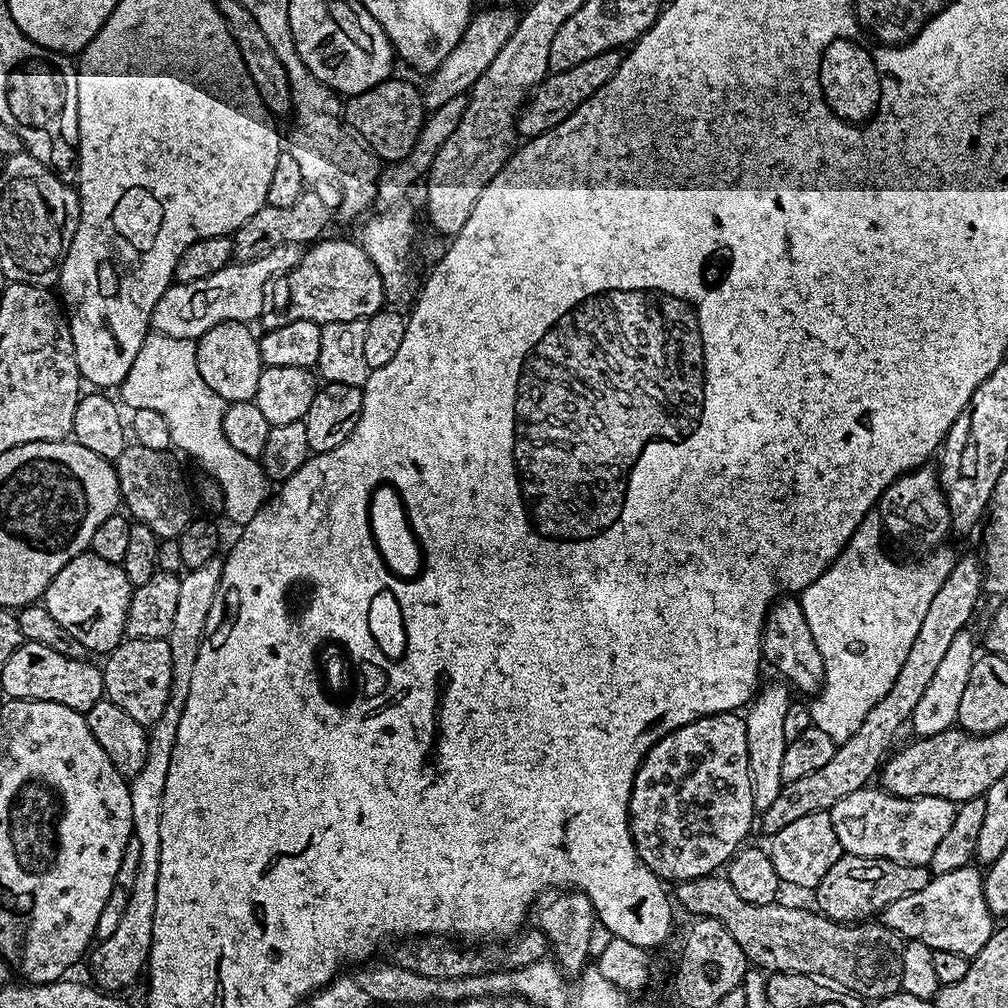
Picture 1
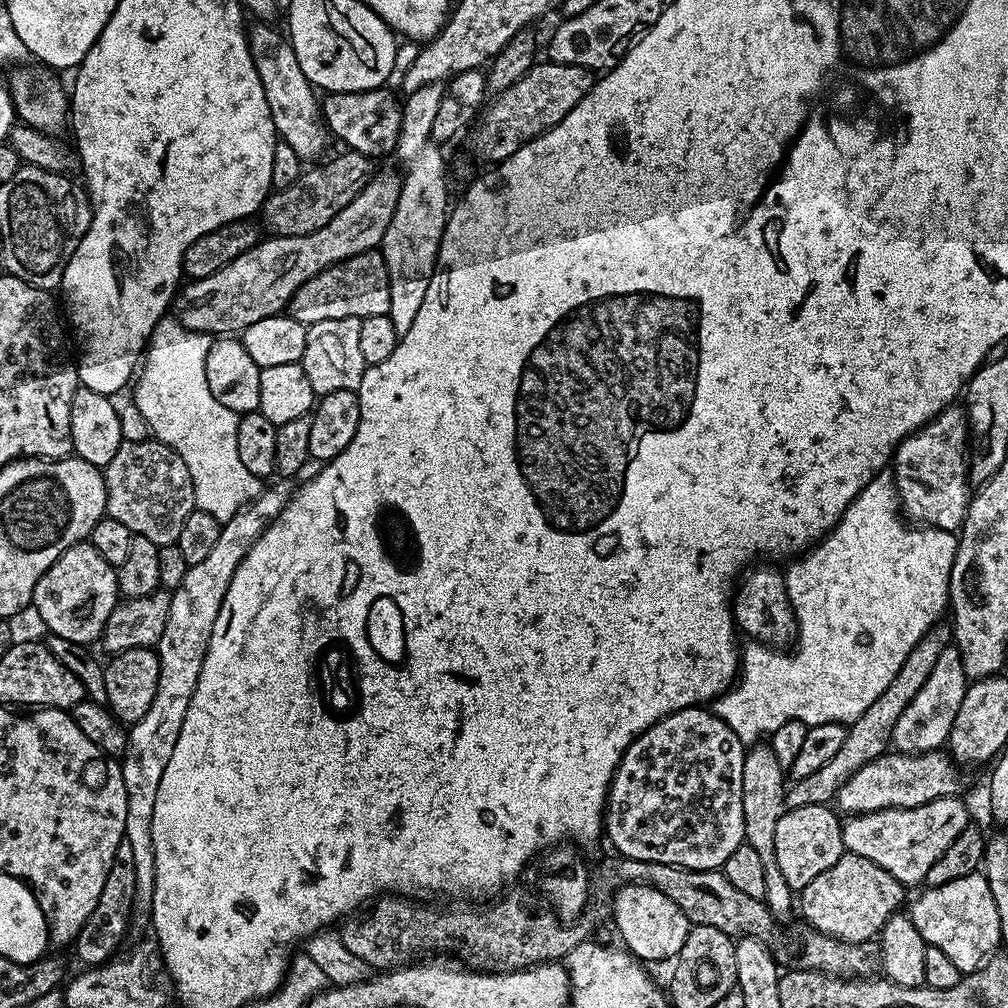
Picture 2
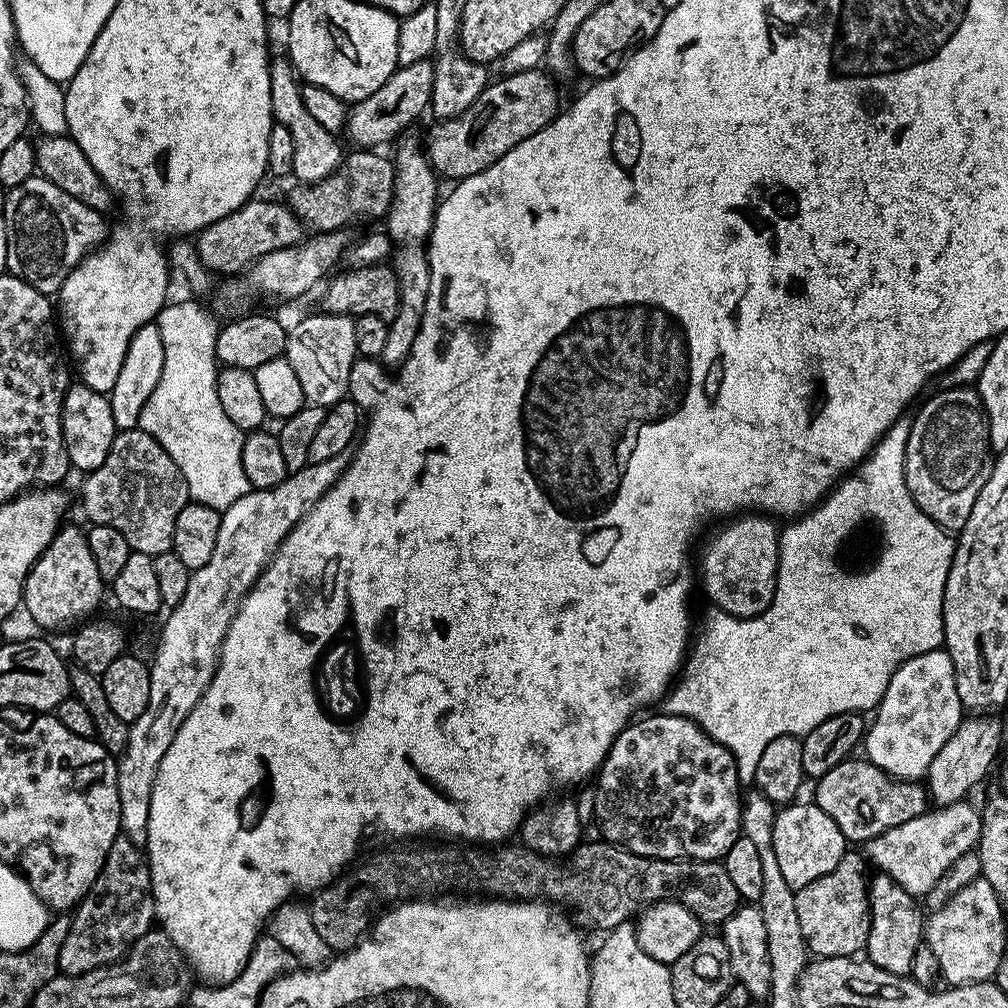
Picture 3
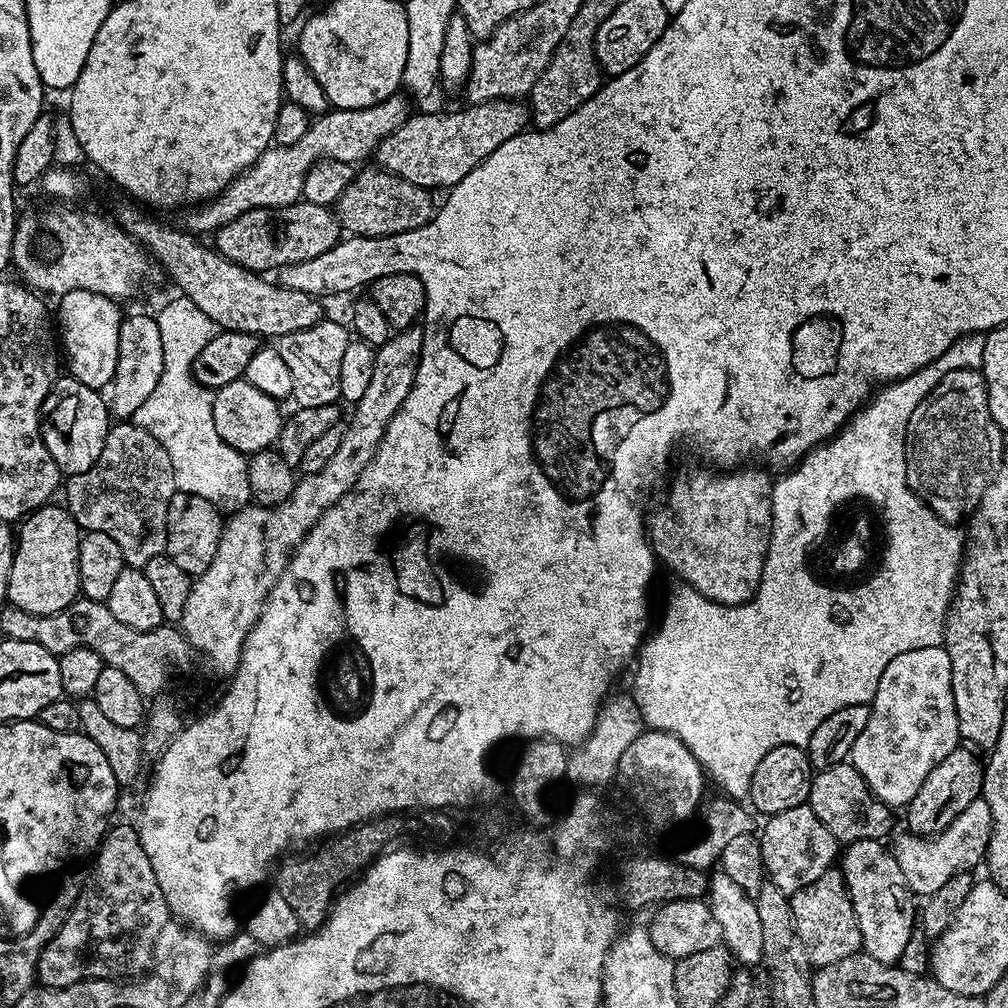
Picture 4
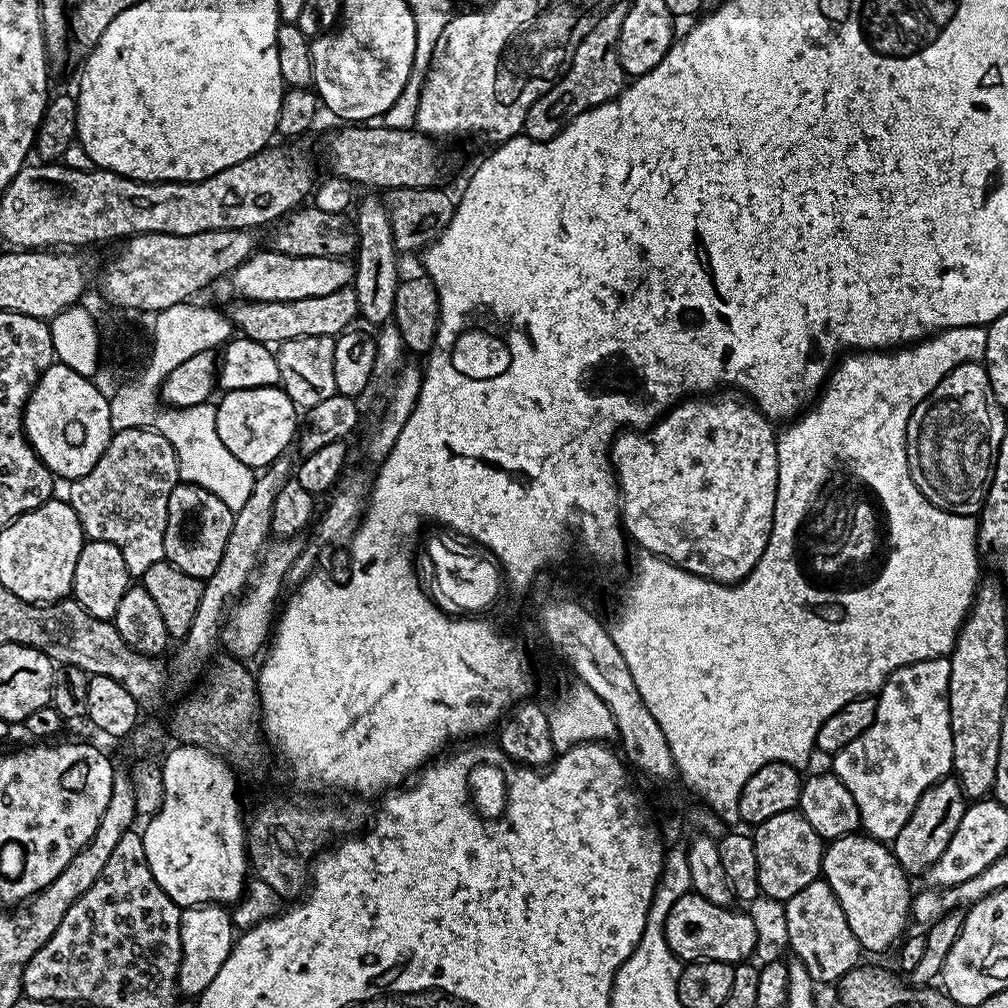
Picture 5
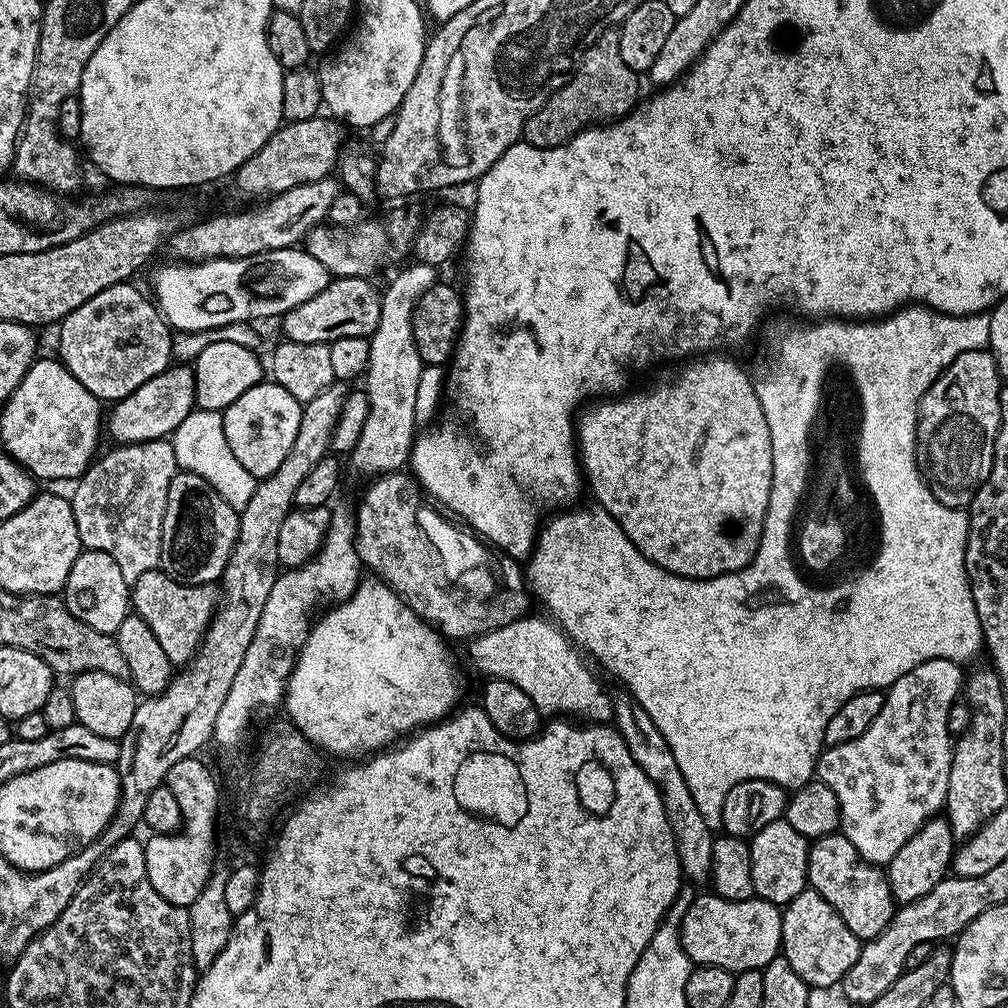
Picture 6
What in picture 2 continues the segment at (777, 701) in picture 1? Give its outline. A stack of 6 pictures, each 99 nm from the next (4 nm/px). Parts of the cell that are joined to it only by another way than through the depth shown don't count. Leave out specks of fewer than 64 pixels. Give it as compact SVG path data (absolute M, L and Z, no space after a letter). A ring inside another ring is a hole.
M760 742L751 750L745 751L742 766L742 822L744 823L744 839L762 857L762 866L766 873L766 894L763 901L776 917L784 922L794 912L794 890L782 875L774 854L774 829L778 827L778 818L786 811L784 794L786 791L786 770L781 767L778 758L774 758L774 750L767 743Z

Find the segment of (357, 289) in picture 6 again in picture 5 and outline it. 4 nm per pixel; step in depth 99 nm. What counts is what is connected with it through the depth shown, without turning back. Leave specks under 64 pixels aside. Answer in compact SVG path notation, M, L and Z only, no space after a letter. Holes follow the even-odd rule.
M351 287L334 290L334 294L318 294L298 298L294 302L258 302L257 300L240 300L230 311L230 319L235 331L243 339L253 340L259 344L278 346L290 342L290 338L333 338L349 331L353 327L352 319L359 317L358 298Z

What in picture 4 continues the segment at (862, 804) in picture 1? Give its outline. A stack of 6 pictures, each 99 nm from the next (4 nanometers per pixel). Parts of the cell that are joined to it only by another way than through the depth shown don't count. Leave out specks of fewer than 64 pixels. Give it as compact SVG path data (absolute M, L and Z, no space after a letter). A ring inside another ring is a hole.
M981 798L970 802L970 806L966 806L966 810L962 810L962 814L958 814L958 818L954 818L954 822L950 822L950 826L936 836L903 834L896 841L891 841L890 847L913 892L917 897L927 898L942 890L942 886L958 874L972 872L975 864L985 859L991 834L990 806L986 806Z

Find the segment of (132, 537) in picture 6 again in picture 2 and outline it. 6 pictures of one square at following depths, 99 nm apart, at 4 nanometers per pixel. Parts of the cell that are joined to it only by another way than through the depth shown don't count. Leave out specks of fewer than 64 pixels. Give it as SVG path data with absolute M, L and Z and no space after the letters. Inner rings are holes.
M155 438L144 441L124 440L118 446L118 454L110 458L103 468L104 485L106 486L106 512L114 517L122 526L126 526L133 536L150 538L158 546L174 544L178 534L182 534L182 525L192 512L197 511L194 498L194 482L190 478L190 470L186 470L186 462L171 448L161 444Z

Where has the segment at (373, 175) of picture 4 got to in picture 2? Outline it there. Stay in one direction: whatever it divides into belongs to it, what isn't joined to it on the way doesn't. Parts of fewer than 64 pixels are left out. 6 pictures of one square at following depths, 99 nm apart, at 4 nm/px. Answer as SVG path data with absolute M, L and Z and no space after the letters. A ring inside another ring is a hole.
M340 150L333 160L327 160L309 167L312 168L309 172L308 169L301 171L298 182L275 189L264 201L262 217L264 216L264 224L269 228L269 233L277 236L301 236L322 230L322 226L326 226L334 214L341 212L374 175L373 157L363 156L360 152Z

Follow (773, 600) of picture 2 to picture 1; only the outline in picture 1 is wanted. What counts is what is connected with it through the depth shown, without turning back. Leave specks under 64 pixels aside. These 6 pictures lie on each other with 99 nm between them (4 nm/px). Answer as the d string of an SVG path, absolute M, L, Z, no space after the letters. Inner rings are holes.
M785 594L768 609L768 616L764 620L764 630L760 633L760 650L765 663L772 664L794 688L817 697L824 687L825 663L810 628L806 626L806 614L802 610L799 599L795 595Z

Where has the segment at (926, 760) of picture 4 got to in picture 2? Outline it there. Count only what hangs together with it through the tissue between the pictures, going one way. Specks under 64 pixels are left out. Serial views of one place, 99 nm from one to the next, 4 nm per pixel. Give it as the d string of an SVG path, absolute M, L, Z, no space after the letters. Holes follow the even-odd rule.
M950 646L942 650L942 658L938 658L934 670L930 670L930 678L926 678L922 690L914 694L910 706L902 710L902 718L894 722L891 747L897 752L905 752L908 756L919 756L922 752L943 749L954 726L954 714L958 714L958 706L962 706L965 687L966 677L962 670L962 658L958 650Z

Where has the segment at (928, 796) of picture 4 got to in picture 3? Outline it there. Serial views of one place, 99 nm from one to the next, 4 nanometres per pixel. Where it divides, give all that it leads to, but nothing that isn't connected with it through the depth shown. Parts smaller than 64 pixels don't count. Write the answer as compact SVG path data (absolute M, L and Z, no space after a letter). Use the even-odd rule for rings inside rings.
M972 714L960 721L958 730L950 734L950 742L934 754L926 777L926 787L931 803L936 806L958 804L969 799L968 796L988 776L996 755L1000 752L1000 739L1004 728L996 714Z

